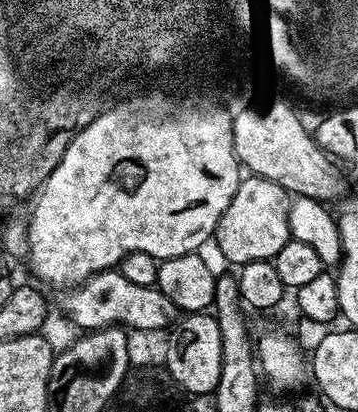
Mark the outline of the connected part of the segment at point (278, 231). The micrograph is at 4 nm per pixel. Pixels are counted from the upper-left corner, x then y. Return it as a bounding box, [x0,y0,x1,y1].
[215,177,291,265]

